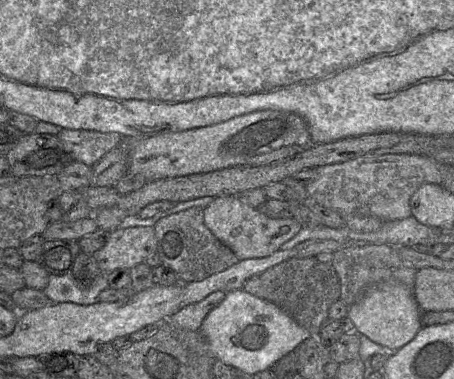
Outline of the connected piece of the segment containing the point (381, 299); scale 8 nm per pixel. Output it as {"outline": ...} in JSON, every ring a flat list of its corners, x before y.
{"outline":[[385,281,368,288,349,306,348,315,355,331,390,350,398,350,410,342,423,327,422,310,413,290,393,281]]}

